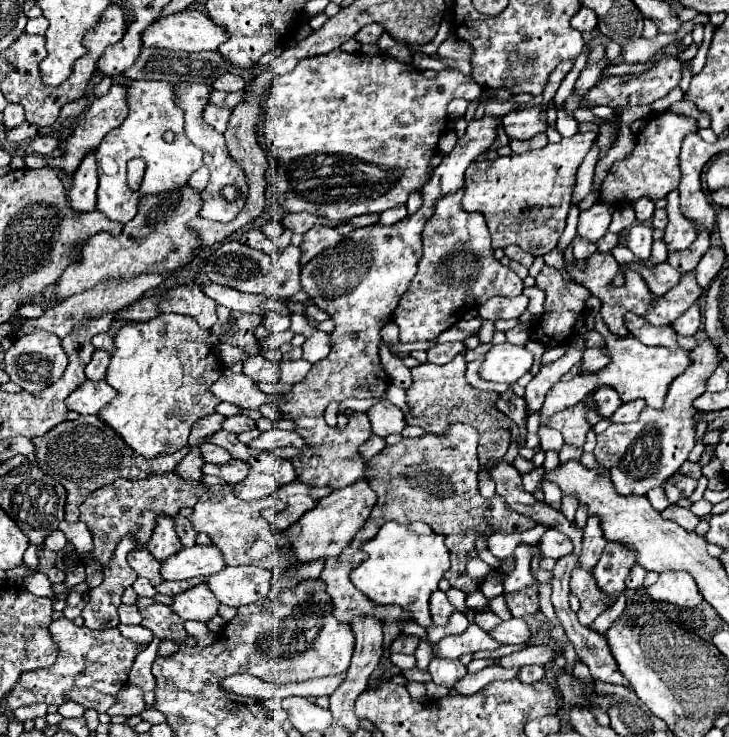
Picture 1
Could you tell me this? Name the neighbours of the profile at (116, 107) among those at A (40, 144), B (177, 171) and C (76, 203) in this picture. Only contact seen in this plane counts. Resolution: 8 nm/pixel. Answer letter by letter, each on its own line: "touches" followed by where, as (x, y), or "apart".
A: touches (41, 155)
B: touches (123, 119)
C: touches (81, 161)

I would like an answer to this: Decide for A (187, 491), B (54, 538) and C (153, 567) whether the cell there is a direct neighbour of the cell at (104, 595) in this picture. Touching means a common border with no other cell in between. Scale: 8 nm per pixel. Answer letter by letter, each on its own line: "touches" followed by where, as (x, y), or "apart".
A: touches (117, 545)
B: apart
C: touches (128, 564)

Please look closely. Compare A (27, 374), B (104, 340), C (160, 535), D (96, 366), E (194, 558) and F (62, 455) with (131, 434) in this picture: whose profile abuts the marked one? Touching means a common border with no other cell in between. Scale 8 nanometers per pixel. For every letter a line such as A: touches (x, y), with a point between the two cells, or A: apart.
A: apart
B: touches (113, 345)
C: apart
D: touches (107, 366)
E: apart
F: touches (130, 449)

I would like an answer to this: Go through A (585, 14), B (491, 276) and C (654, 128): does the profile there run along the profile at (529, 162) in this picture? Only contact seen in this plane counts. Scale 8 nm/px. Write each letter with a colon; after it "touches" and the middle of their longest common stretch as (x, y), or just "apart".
A: apart
B: touches (483, 218)
C: apart

